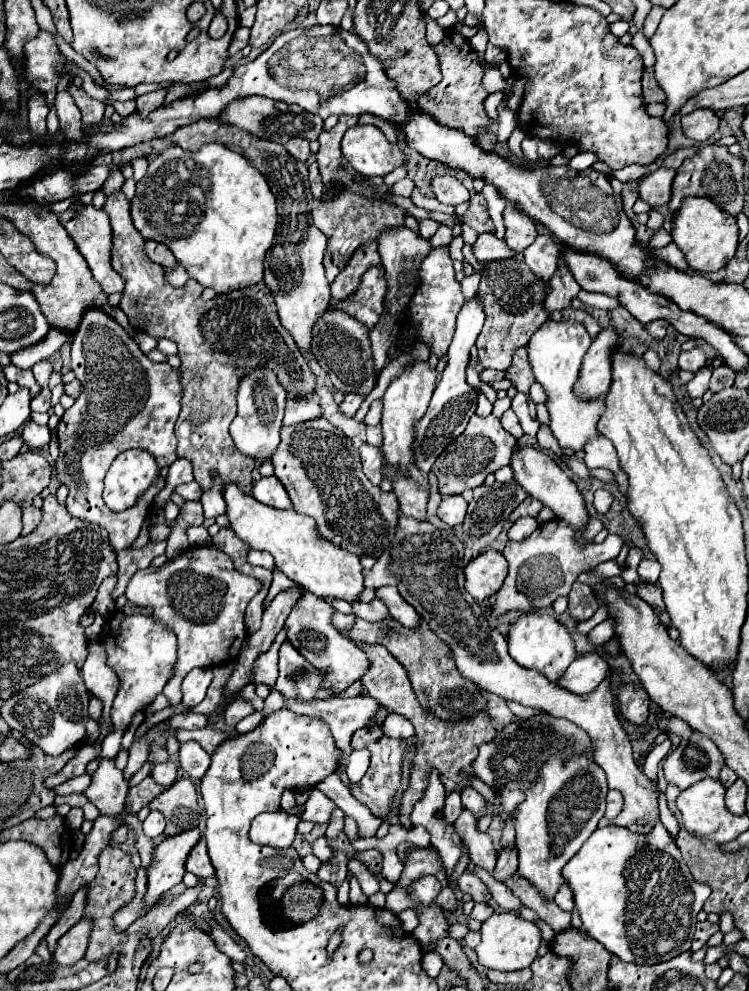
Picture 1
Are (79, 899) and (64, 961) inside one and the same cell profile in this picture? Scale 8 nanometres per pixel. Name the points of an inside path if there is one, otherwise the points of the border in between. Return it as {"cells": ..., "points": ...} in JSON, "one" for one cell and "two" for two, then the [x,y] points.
{"cells":"two","points":[[53,952],[56,949],[57,941],[67,931],[69,931],[71,927],[74,927],[83,918]]}

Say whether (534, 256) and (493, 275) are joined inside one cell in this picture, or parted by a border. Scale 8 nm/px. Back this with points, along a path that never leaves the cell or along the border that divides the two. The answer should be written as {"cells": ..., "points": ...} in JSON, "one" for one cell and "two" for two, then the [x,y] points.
{"cells":"two","points":[[520,257],[535,274],[535,277],[544,281],[547,285]]}

